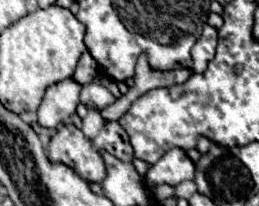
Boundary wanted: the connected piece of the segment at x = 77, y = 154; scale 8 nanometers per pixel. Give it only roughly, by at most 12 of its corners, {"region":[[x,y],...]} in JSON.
{"region":[[74,124],[48,146],[50,162],[88,182],[106,178],[102,154]]}

